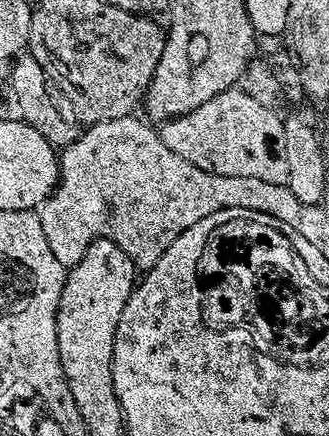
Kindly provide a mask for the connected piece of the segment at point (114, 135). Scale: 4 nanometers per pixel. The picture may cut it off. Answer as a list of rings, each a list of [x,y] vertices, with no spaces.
[[[134,116],[90,125],[81,138],[64,147],[60,155],[61,182],[48,202],[40,207],[39,213],[55,258],[65,267],[79,265],[87,256],[91,244],[99,238],[106,238],[119,244],[119,248],[131,256],[138,271],[151,271],[159,260],[163,260],[167,248],[171,248],[179,236],[183,236],[183,232],[195,228],[199,220],[207,220],[207,216],[215,216],[215,212],[231,208],[254,211],[262,218],[275,216],[294,227],[300,235],[309,234],[309,210],[305,210],[307,204],[298,200],[288,186],[267,184],[267,180],[247,180],[203,172],[203,168],[195,168],[195,164],[187,164],[187,160],[175,156],[175,152],[163,144],[160,133],[148,121],[140,122],[139,119]]]

